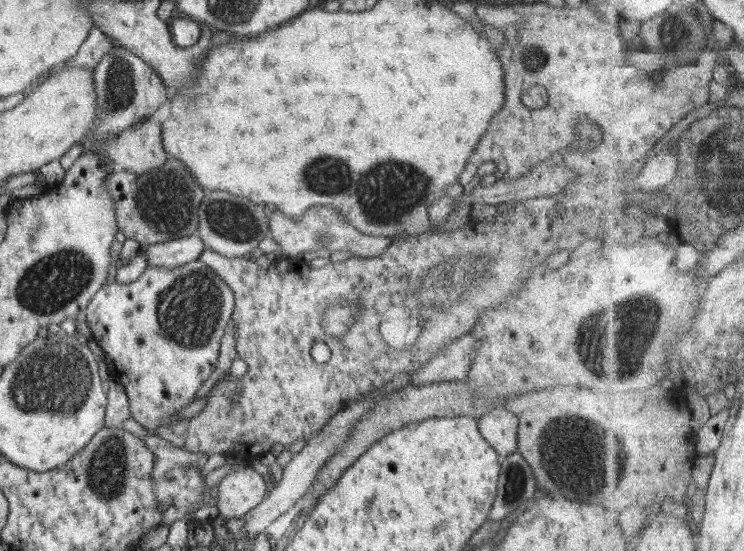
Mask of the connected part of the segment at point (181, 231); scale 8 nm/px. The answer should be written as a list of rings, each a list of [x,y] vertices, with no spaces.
[[[169,155],[160,168],[144,174],[114,168],[106,186],[110,196],[114,198],[118,230],[122,230],[128,238],[137,240],[143,247],[196,233],[200,222],[198,207],[205,195],[200,188],[186,182],[190,180],[186,172],[186,166],[182,166],[180,160]]]

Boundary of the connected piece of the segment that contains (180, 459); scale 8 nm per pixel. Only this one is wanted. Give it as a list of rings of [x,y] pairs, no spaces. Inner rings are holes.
[[[147,434],[144,436],[144,443],[146,443],[146,447],[152,450],[156,456],[152,478],[153,483],[167,476],[170,470],[177,467],[188,469],[200,468],[208,459],[208,455],[206,454],[190,452],[173,445],[170,441],[160,436],[160,434]]]

